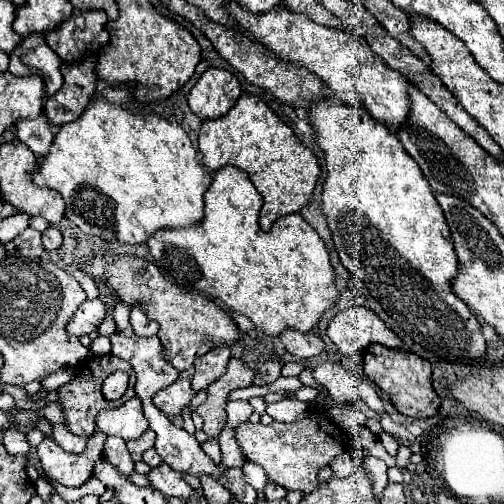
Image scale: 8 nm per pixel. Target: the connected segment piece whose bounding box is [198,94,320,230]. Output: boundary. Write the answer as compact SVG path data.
M242 94L226 116L202 122L198 144L202 152L200 162L212 172L232 164L252 178L252 184L264 198L264 210L260 210L258 218L262 230L270 230L282 216L300 212L312 198L312 190L320 176L316 156L258 96Z

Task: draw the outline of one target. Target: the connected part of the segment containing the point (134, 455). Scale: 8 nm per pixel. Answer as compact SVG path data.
M148 430L144 436L140 436L138 440L130 440L126 442L128 444L128 450L130 450L130 458L132 462L138 462L142 460L142 454L154 446L154 440L156 440L156 434L152 430Z

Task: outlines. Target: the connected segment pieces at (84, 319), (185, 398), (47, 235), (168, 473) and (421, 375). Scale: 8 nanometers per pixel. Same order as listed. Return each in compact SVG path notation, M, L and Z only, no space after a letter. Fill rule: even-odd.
M86 300L78 308L76 316L70 320L68 334L86 336L104 322L104 316L106 316L106 306L102 300Z
M178 378L176 382L172 382L170 386L158 390L152 398L154 406L158 410L162 410L164 414L180 414L180 410L184 406L190 404L190 400L194 398L194 392L190 388L190 380L186 378Z
M48 226L44 232L42 232L42 244L44 244L44 250L46 252L52 252L56 248L62 246L62 232L54 226Z
M160 464L150 470L148 474L152 488L160 490L164 496L176 496L188 500L192 496L192 488L180 478L180 472L168 468L168 464Z
M374 344L368 348L364 354L364 364L366 364L366 374L370 380L374 380L380 390L390 398L394 408L412 418L432 418L438 414L440 408L440 398L432 388L432 368L430 362L422 360L420 356L404 350L392 350L384 348L380 344Z

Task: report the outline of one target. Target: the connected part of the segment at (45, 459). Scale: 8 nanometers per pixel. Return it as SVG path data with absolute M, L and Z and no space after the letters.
M96 430L94 434L100 436L90 436L86 450L80 454L64 452L50 436L44 436L44 440L36 448L44 474L64 486L82 486L94 474L94 466L102 458L106 442L104 432Z

